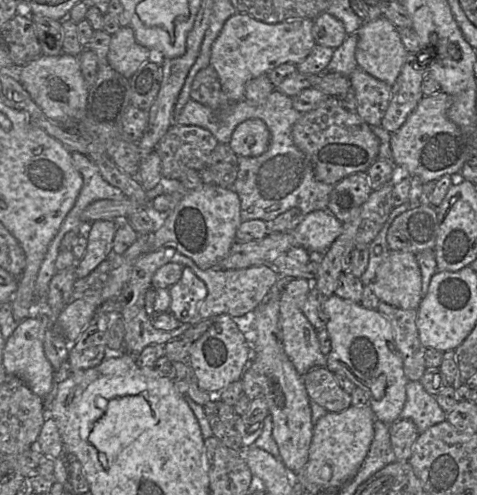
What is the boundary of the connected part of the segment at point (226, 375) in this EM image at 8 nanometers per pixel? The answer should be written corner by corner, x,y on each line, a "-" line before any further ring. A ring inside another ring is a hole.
220,314
212,318
211,326
193,342
189,364
199,388
210,394
216,394
232,382
241,379
251,359
251,347
231,316

